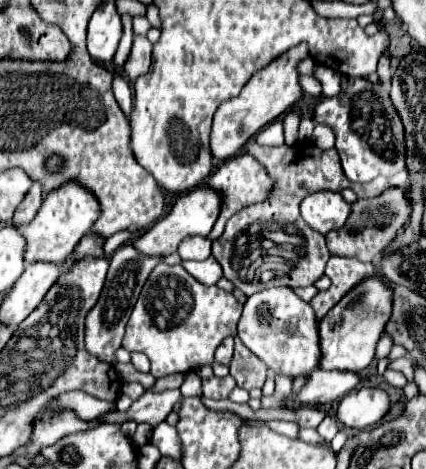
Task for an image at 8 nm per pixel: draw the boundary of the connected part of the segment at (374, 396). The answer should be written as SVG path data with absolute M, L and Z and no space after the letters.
M359 387L337 405L337 419L349 429L367 429L379 423L389 411L389 397L383 389Z

